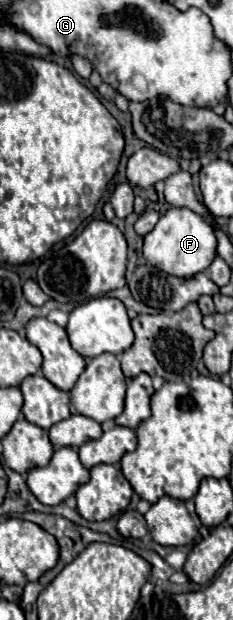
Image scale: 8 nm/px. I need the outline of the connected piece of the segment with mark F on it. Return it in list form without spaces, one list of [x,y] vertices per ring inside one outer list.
[[[172,207],[160,217],[152,233],[144,235],[142,255],[150,265],[168,275],[194,277],[196,273],[204,271],[216,257],[216,237],[212,227],[198,213],[186,207]]]

